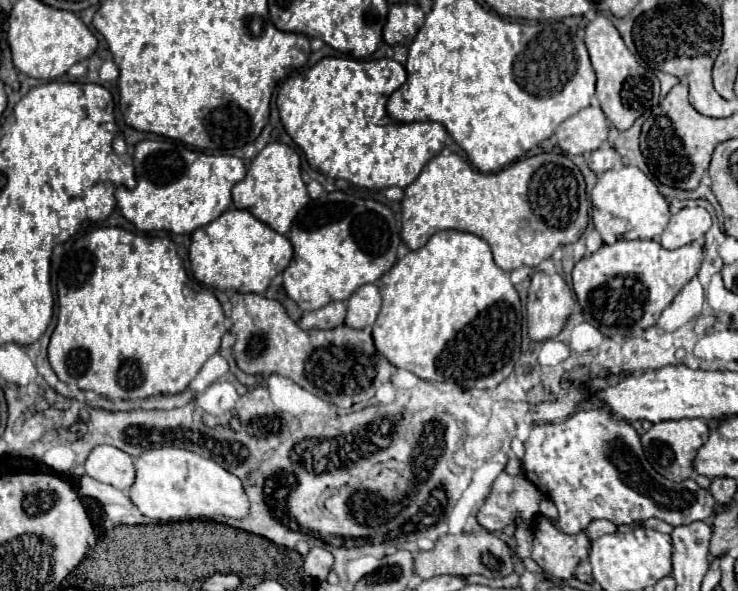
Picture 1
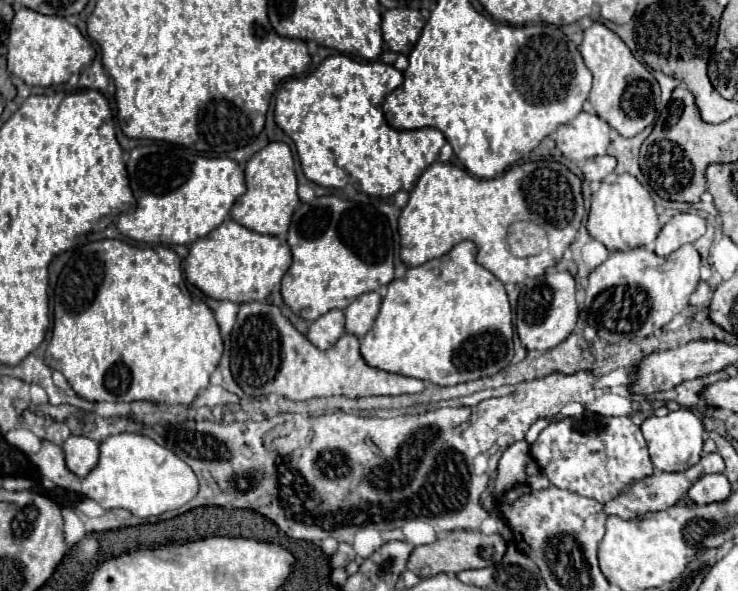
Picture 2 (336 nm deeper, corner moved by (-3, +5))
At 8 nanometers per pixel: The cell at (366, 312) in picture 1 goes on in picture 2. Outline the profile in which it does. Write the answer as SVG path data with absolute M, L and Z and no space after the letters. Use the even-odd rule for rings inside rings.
M364 292L360 294L346 310L346 330L354 336L364 336L378 316L382 296L378 292Z

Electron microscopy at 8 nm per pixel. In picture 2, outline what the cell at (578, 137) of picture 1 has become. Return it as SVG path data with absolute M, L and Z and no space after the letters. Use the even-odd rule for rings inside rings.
M582 104L582 112L568 124L558 126L556 146L558 150L574 162L582 162L592 156L604 156L610 144L610 126L596 116L594 106Z

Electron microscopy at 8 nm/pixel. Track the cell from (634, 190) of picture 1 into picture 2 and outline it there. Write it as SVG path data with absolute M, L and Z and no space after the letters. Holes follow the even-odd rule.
M620 174L614 182L602 182L600 190L592 194L592 206L586 228L592 238L600 240L608 250L628 250L648 246L660 232L656 204L650 192L630 174Z

